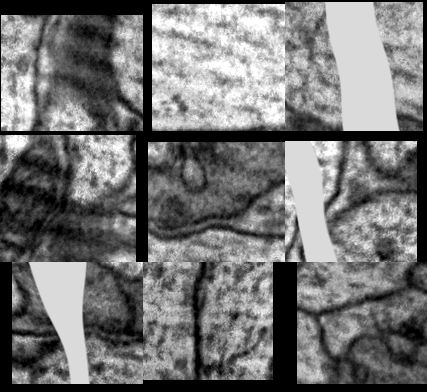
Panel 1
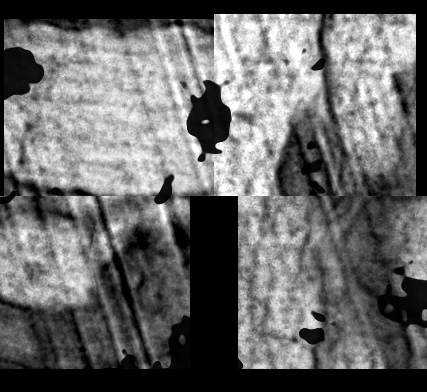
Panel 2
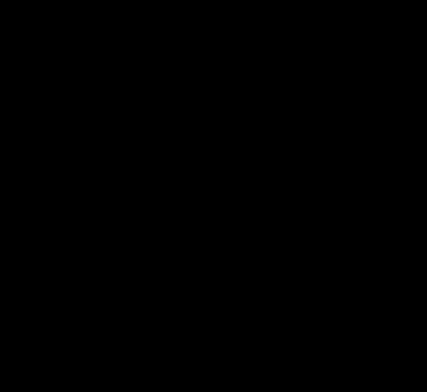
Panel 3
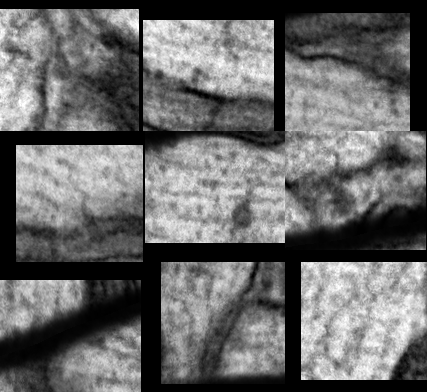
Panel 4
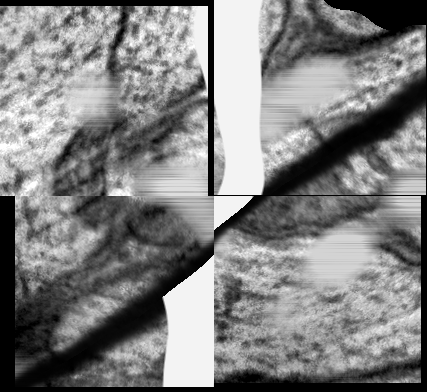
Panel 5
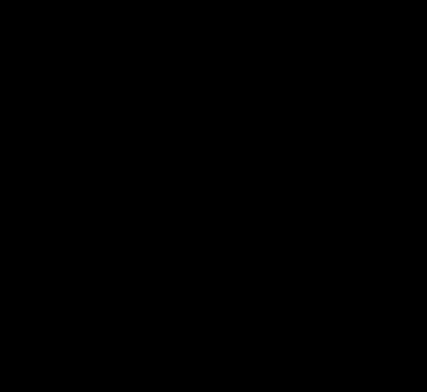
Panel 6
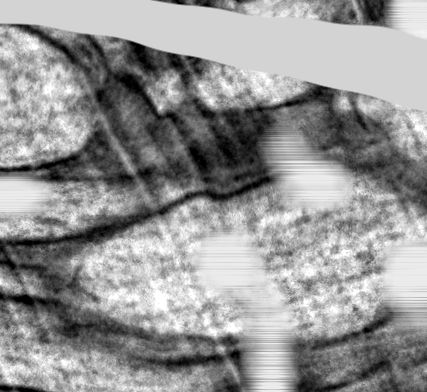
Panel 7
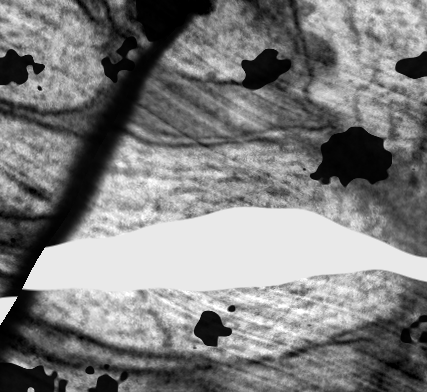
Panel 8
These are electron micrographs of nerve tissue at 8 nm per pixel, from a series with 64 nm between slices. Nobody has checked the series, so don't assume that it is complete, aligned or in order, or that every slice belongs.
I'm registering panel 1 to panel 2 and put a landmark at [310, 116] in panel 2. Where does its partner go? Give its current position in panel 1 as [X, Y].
[181, 367]

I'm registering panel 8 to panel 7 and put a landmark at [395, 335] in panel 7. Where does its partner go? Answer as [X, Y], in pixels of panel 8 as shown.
[308, 365]

